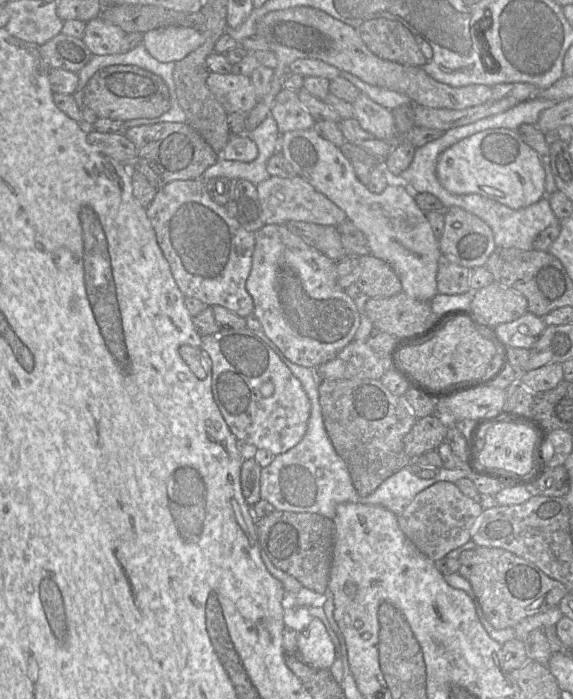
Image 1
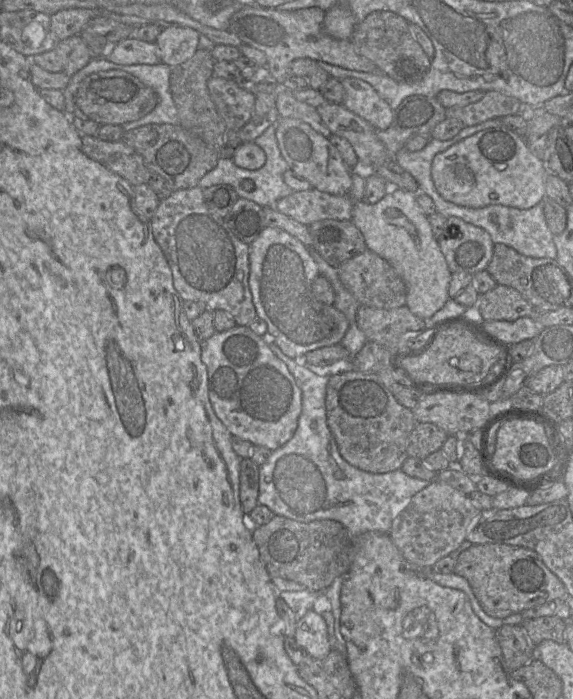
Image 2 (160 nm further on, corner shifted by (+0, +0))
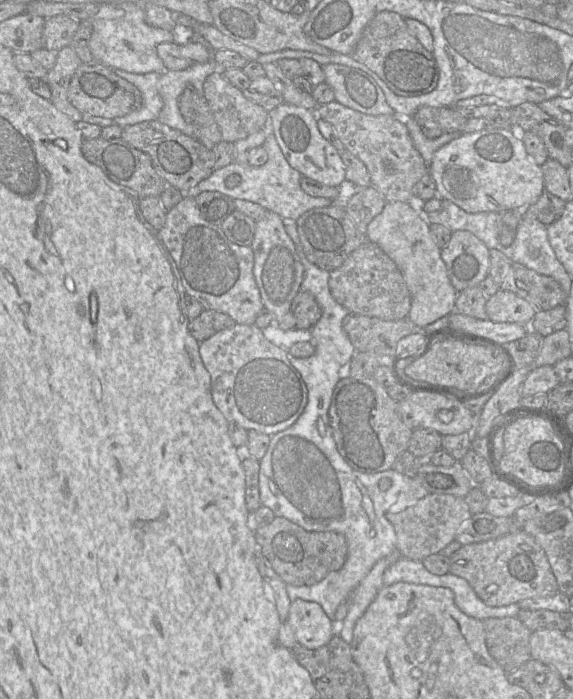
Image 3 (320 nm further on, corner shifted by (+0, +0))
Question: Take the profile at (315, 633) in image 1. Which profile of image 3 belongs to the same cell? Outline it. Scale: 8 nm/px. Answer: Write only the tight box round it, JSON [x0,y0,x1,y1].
[284,599,333,650]

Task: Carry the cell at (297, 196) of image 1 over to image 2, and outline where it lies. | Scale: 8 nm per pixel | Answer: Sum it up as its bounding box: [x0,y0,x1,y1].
[274,188,355,226]

